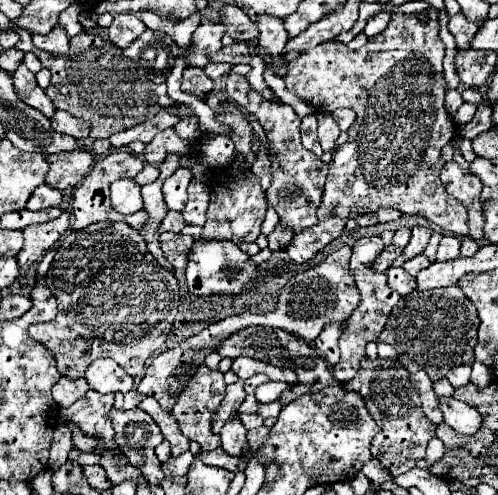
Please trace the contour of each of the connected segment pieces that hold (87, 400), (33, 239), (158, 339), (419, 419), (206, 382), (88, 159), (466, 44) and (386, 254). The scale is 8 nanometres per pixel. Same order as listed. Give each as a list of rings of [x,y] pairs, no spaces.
[[[87,391],[71,407],[61,409],[61,417],[67,423],[77,425],[85,435],[97,437],[105,443],[105,451],[113,451],[113,427],[109,411],[113,407],[113,395],[101,395],[97,391]]]
[[[63,213],[59,219],[41,223],[41,225],[29,225],[23,229],[25,235],[25,245],[17,255],[19,267],[33,265],[43,257],[43,253],[53,247],[69,229],[69,213]]]
[[[99,221],[99,223],[89,225],[89,227],[81,229],[81,231],[69,231],[67,237],[63,239],[63,243],[61,243],[61,245],[57,247],[57,251],[55,251],[55,259],[53,259],[49,271],[47,271],[45,281],[47,281],[47,287],[51,289],[51,293],[53,293],[55,299],[57,299],[59,313],[57,313],[57,317],[55,317],[51,323],[31,325],[31,327],[29,327],[29,335],[31,335],[35,341],[39,341],[39,343],[43,343],[43,345],[47,347],[47,351],[49,351],[49,353],[53,355],[53,359],[57,361],[59,373],[65,375],[65,377],[71,377],[71,379],[83,377],[85,369],[87,369],[95,359],[99,359],[99,357],[115,359],[115,361],[125,369],[127,375],[131,375],[131,377],[141,377],[141,375],[145,373],[145,367],[149,365],[153,353],[165,345],[165,341],[169,339],[169,335],[171,335],[171,331],[173,331],[173,327],[175,327],[175,319],[177,319],[177,313],[179,313],[179,283],[177,283],[177,279],[175,279],[175,275],[173,275],[171,271],[163,271],[163,269],[157,265],[157,261],[153,259],[153,255],[147,251],[147,243],[145,243],[143,235],[141,235],[139,231],[135,231],[133,227],[129,227],[127,223]]]
[[[363,359],[361,361],[361,367],[357,371],[357,375],[345,383],[347,389],[353,389],[357,391],[363,399],[365,399],[365,405],[369,407],[369,413],[373,415],[373,419],[377,421],[377,425],[381,427],[381,431],[373,437],[373,447],[371,447],[371,453],[375,459],[381,461],[381,465],[395,477],[395,475],[401,475],[409,469],[415,467],[415,461],[425,457],[425,449],[427,449],[427,443],[429,439],[435,435],[435,425],[427,419],[427,415],[421,411],[421,401],[419,401],[419,393],[411,387],[409,383],[409,371],[399,363],[399,361],[389,361],[389,359]]]
[[[201,365],[193,379],[189,381],[189,385],[185,387],[185,391],[179,395],[175,407],[173,407],[173,417],[177,419],[179,423],[179,429],[181,433],[189,439],[189,441],[197,441],[201,445],[201,449],[217,449],[221,445],[221,439],[219,435],[213,433],[211,425],[213,425],[213,419],[215,419],[215,411],[219,407],[219,403],[223,401],[223,395],[225,395],[225,381],[223,381],[223,373],[221,371],[211,371],[207,369],[205,365]]]
[[[75,149],[75,151],[61,151],[55,155],[45,157],[49,163],[49,173],[47,173],[47,185],[59,191],[73,189],[91,169],[95,157],[93,153],[85,149]]]
[[[463,13],[453,15],[449,19],[449,25],[447,27],[449,27],[451,35],[455,37],[455,43],[457,43],[457,49],[459,51],[465,51],[465,49],[471,47],[471,41],[473,41],[477,29],[479,29],[479,25],[477,23],[469,23]]]
[[[389,245],[389,247],[385,247],[383,251],[381,251],[381,255],[377,257],[377,261],[375,261],[375,273],[383,273],[401,255],[403,249],[399,249],[399,247],[393,247],[393,245]]]

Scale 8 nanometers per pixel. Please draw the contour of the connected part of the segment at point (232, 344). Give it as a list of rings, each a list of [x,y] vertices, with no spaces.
[[[259,325],[241,329],[241,331],[229,335],[221,343],[221,347],[217,347],[217,353],[221,357],[231,357],[231,359],[247,355],[247,357],[253,357],[253,359],[259,359],[259,361],[265,361],[265,363],[271,363],[277,367],[289,367],[297,375],[297,385],[307,385],[313,393],[319,393],[321,389],[337,383],[337,381],[333,381],[333,375],[331,375],[325,359],[321,359],[321,355],[317,353],[317,349],[311,343],[305,343],[303,339],[299,339],[283,329],[259,327]]]

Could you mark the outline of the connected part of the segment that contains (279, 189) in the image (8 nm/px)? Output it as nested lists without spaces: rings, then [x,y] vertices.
[[[229,75],[225,91],[239,107],[243,107],[247,113],[253,113],[257,117],[257,121],[261,123],[261,127],[265,129],[265,133],[271,141],[269,159],[271,159],[273,183],[265,195],[267,195],[267,201],[279,213],[281,223],[285,227],[291,227],[295,233],[305,227],[315,225],[317,223],[317,207],[319,207],[321,191],[323,191],[325,177],[327,177],[327,165],[317,155],[313,155],[311,151],[307,151],[301,145],[301,137],[299,137],[301,119],[295,115],[295,111],[289,105],[267,103],[265,99],[261,99],[261,95],[257,95],[249,87],[249,83],[245,83],[245,76]]]

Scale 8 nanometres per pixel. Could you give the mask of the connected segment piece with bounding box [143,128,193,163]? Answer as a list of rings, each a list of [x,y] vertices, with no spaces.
[[[173,128],[166,129],[158,133],[151,143],[145,145],[143,156],[149,163],[159,163],[170,153],[178,153],[181,156],[189,154],[187,143],[191,143],[193,147],[193,142],[181,139]]]

